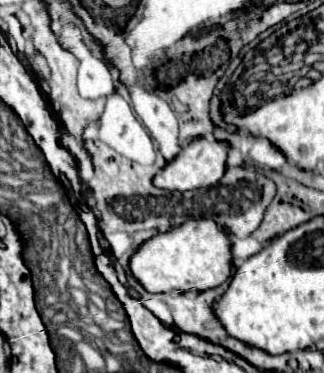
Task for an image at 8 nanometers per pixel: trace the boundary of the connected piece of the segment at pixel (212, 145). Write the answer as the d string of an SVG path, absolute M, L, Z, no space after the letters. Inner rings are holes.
M198 138L190 146L182 148L172 162L166 162L162 172L154 176L152 184L158 188L178 190L178 192L214 186L226 172L226 154L228 154L228 144L216 142L214 138Z

